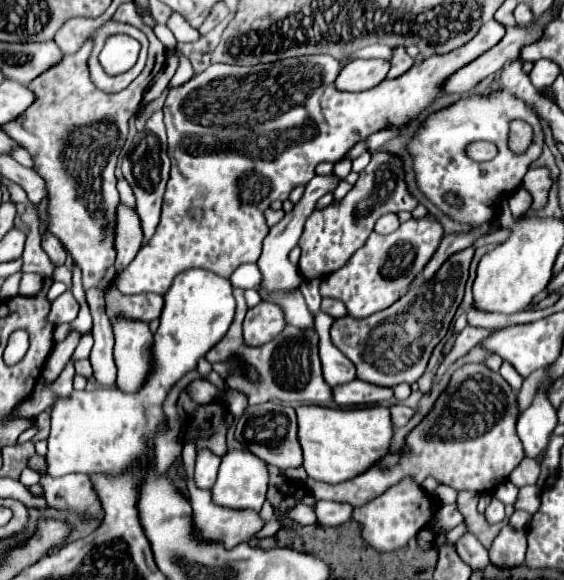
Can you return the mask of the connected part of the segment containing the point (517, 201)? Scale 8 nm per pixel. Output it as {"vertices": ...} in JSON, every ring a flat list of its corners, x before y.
{"vertices":[[519,187,519,189,515,189,515,191,511,193,509,205,511,205,513,217,521,217,521,215,531,207,531,195,529,195,523,187]]}

